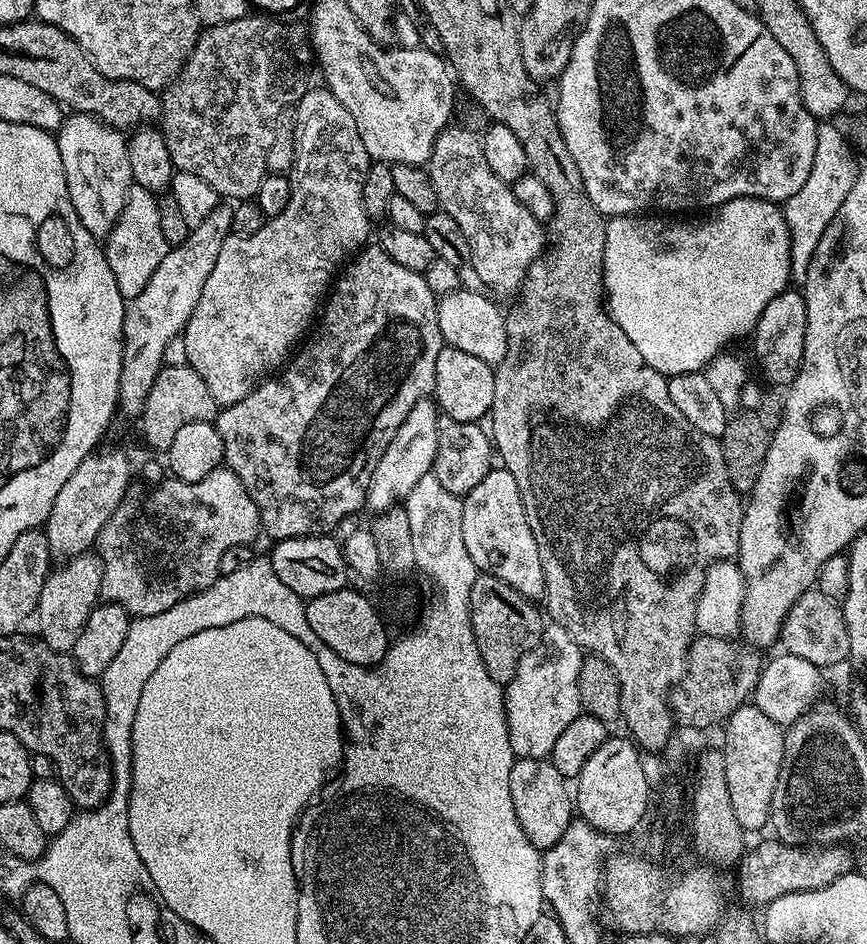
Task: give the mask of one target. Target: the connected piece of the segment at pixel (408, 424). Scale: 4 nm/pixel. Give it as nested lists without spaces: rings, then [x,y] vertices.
[[[425,398],[419,400],[406,414],[406,422],[398,426],[398,434],[386,446],[382,458],[378,458],[378,466],[374,466],[374,474],[370,478],[368,487],[367,507],[373,513],[379,514],[388,511],[389,508],[395,508],[408,495],[410,490],[414,490],[417,484],[424,476],[432,471],[432,463],[438,450],[438,422],[441,413],[438,411],[435,403],[431,399]]]

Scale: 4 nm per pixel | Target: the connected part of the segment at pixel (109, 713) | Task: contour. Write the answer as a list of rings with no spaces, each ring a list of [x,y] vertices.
[[[254,558],[242,570],[234,574],[219,576],[206,590],[195,592],[182,602],[162,610],[162,614],[135,617],[126,630],[126,642],[122,642],[114,662],[106,666],[98,683],[104,695],[104,747],[112,761],[113,773],[132,771],[132,731],[134,714],[138,714],[138,698],[142,698],[142,686],[158,670],[162,658],[178,646],[178,642],[218,626],[230,626],[230,622],[242,622],[242,618],[266,618],[268,616],[268,572],[272,569],[271,559]]]

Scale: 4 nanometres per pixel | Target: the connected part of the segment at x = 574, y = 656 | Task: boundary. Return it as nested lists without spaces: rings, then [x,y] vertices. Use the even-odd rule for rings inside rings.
[[[549,623],[542,638],[518,662],[514,678],[504,688],[504,722],[510,734],[513,757],[521,760],[547,760],[562,730],[582,715],[578,698],[578,674],[582,670],[585,653],[562,630]]]

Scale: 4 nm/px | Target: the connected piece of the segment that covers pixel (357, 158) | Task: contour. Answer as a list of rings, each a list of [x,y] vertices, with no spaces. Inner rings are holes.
[[[309,87],[294,108],[296,158],[290,176],[292,197],[288,209],[271,217],[264,223],[262,230],[258,230],[258,234],[229,234],[224,239],[222,250],[218,250],[218,262],[214,262],[214,270],[210,270],[210,278],[206,278],[206,286],[202,286],[202,294],[198,294],[194,314],[190,314],[182,333],[188,367],[195,370],[202,382],[206,382],[214,402],[220,408],[240,402],[246,398],[246,394],[256,389],[257,384],[285,367],[286,361],[301,343],[300,335],[307,330],[312,315],[313,320],[317,315],[337,275],[336,267],[345,263],[342,253],[332,252],[324,256],[322,245],[312,245],[312,223],[316,216],[300,208],[344,208],[340,212],[340,237],[336,244],[348,258],[355,257],[362,246],[369,243],[370,217],[362,206],[362,186],[368,173],[370,157],[366,146],[362,146],[354,118],[350,118],[350,110],[346,110],[346,106],[342,106],[342,102],[338,102],[338,98],[334,98],[327,87],[319,87]]]

